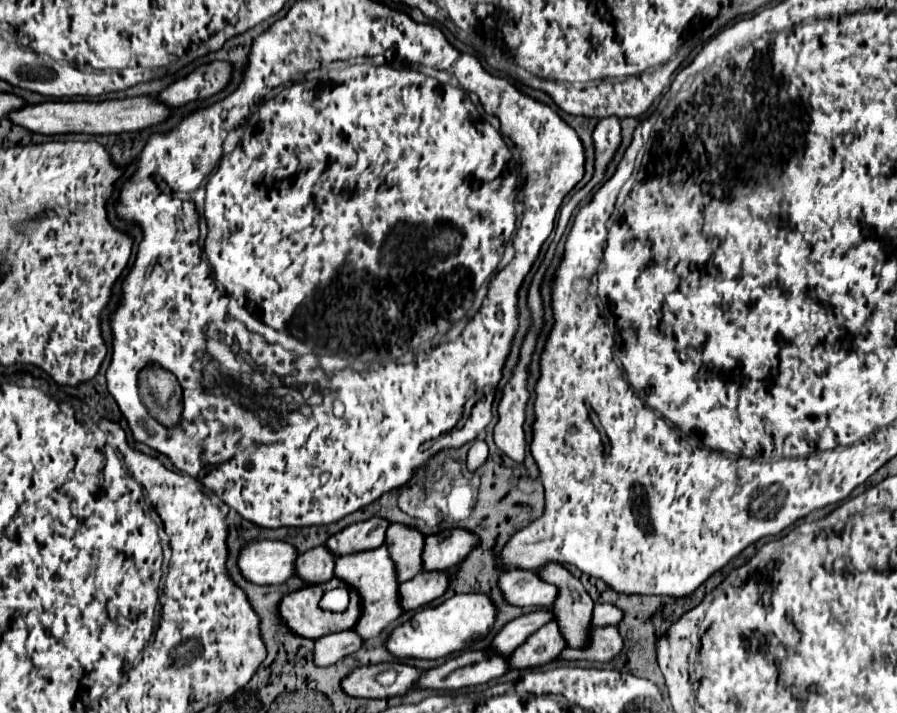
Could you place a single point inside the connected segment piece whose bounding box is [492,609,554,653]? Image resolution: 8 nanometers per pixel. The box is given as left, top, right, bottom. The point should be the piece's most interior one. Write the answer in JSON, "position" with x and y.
{"position":[514,633]}

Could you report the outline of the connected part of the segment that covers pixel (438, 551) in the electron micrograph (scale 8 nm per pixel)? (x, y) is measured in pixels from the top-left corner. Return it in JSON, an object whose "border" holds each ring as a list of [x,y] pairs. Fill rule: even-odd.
{"border":[[[454,527],[448,537],[428,535],[424,545],[424,569],[426,571],[444,571],[460,565],[468,553],[478,547],[480,537],[468,529]]]}

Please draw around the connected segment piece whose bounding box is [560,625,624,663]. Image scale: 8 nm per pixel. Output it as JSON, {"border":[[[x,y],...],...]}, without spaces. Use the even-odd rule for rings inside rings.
{"border":[[[616,625],[596,627],[596,629],[592,629],[592,643],[588,643],[588,647],[584,651],[576,651],[572,647],[566,647],[566,651],[560,655],[560,659],[568,659],[568,661],[586,659],[586,661],[608,663],[620,655],[622,643],[624,641],[622,641]]]}

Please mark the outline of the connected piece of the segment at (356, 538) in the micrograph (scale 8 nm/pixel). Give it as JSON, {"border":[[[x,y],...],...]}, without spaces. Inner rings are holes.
{"border":[[[372,517],[368,521],[354,523],[346,527],[344,531],[332,535],[326,545],[328,549],[338,557],[344,553],[356,553],[356,551],[368,551],[376,549],[386,541],[386,529],[390,523],[380,517]]]}

